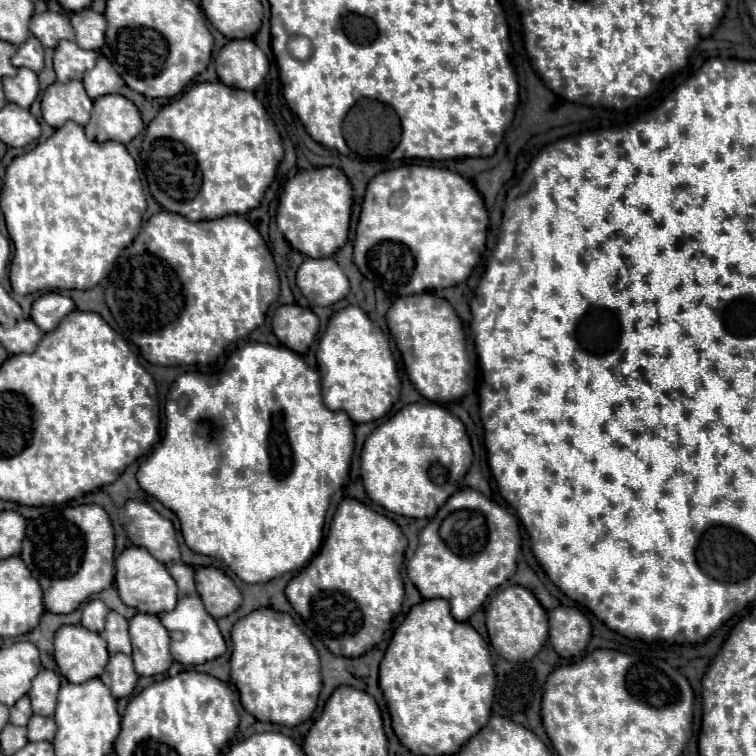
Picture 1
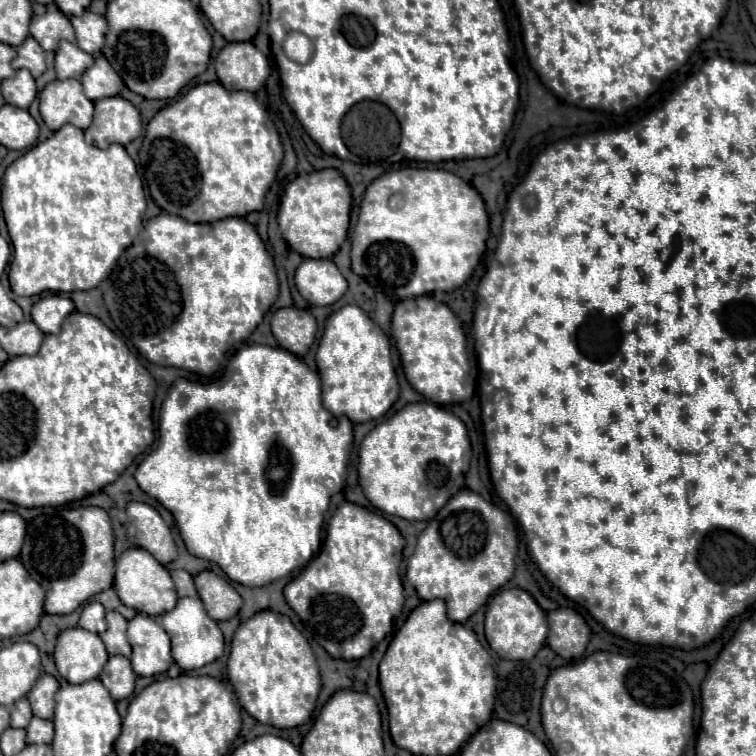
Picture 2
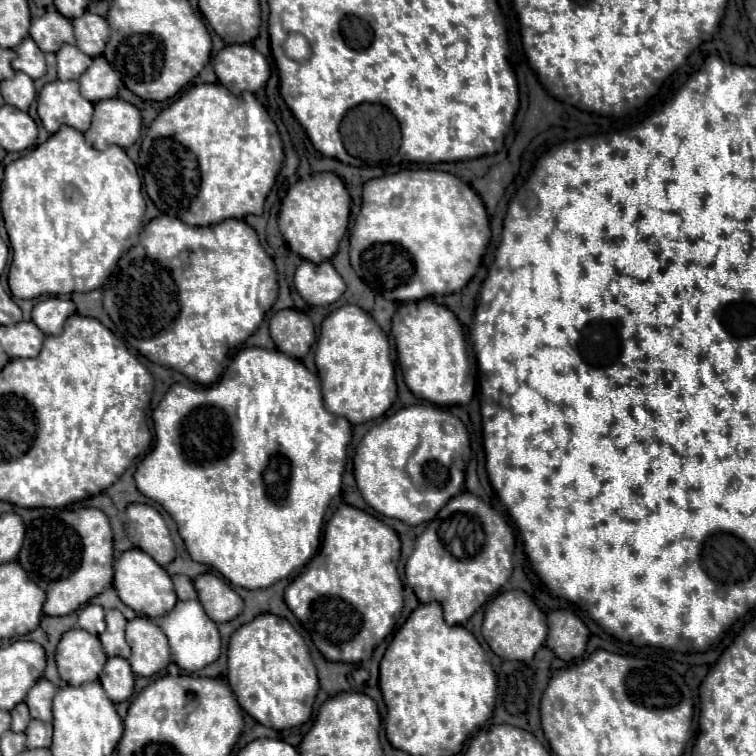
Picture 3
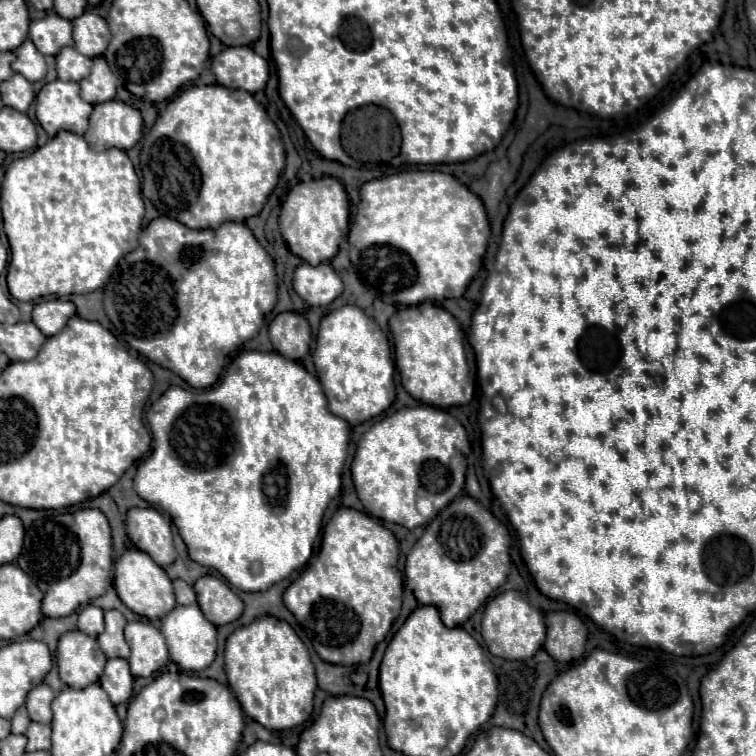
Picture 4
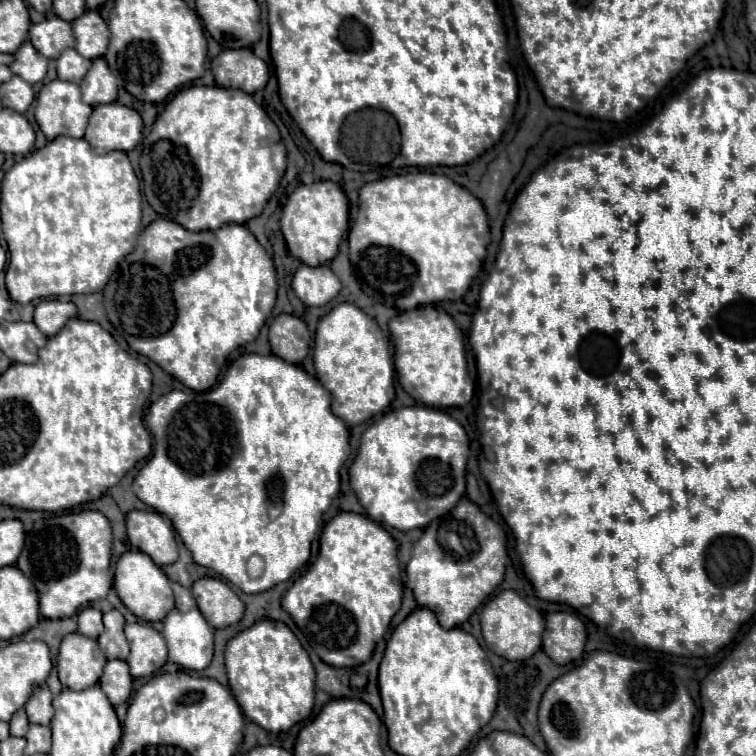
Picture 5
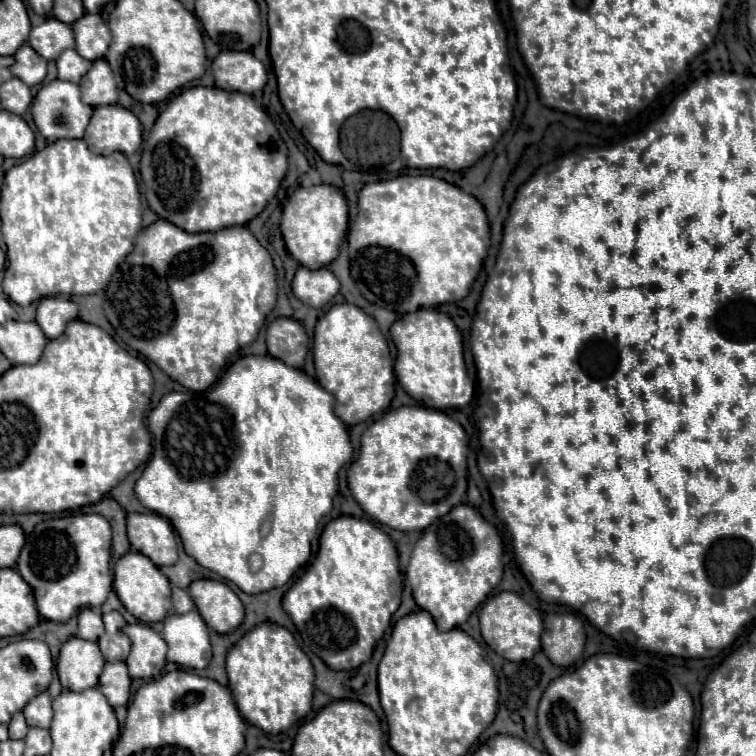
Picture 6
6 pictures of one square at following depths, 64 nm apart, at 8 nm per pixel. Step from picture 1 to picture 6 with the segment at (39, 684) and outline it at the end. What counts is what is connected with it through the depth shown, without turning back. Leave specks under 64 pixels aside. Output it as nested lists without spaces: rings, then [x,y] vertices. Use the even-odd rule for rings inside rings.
[[[42,692],[40,696],[32,698],[24,706],[24,716],[28,720],[28,726],[38,726],[38,728],[50,728],[52,722],[52,706],[50,706],[50,694]]]

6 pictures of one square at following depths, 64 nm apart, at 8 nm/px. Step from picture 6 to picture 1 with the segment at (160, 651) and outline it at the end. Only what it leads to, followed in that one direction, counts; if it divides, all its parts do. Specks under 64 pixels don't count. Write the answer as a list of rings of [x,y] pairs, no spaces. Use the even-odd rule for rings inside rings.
[[[138,612],[130,620],[130,640],[132,640],[132,660],[136,674],[154,676],[162,674],[172,664],[168,630],[160,624],[158,616]]]

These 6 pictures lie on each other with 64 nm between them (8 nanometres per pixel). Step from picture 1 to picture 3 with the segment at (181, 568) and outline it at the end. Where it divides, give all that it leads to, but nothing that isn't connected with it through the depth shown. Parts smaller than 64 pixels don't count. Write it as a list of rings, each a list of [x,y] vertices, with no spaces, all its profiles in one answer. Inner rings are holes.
[[[174,576],[172,582],[174,582],[174,590],[176,590],[178,600],[196,600],[196,590],[186,576]]]

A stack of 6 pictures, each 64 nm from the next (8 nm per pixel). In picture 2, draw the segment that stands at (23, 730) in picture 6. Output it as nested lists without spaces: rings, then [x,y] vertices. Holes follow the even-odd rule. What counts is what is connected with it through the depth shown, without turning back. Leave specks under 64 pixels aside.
[[[22,698],[22,700],[18,700],[18,702],[10,708],[10,716],[12,716],[12,722],[10,722],[12,728],[26,728],[34,714],[32,714],[32,710],[30,710],[28,700]]]

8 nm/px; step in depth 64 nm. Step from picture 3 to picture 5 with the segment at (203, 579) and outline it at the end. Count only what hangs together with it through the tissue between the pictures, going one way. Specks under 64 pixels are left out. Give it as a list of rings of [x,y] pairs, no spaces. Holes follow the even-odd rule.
[[[200,578],[192,584],[192,596],[198,602],[198,610],[202,616],[212,624],[212,628],[228,628],[232,624],[238,624],[244,614],[244,602],[230,590],[228,584],[224,584],[218,578]]]

